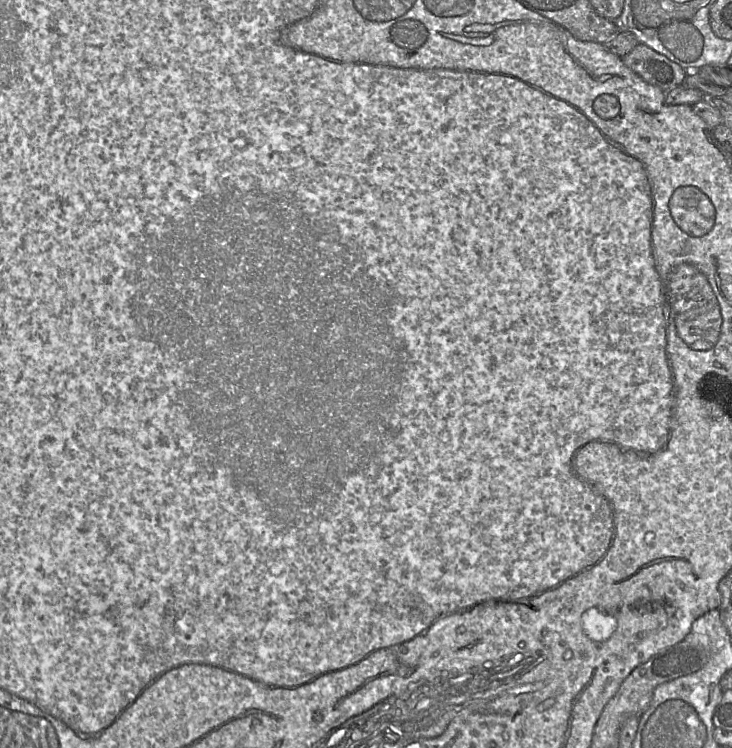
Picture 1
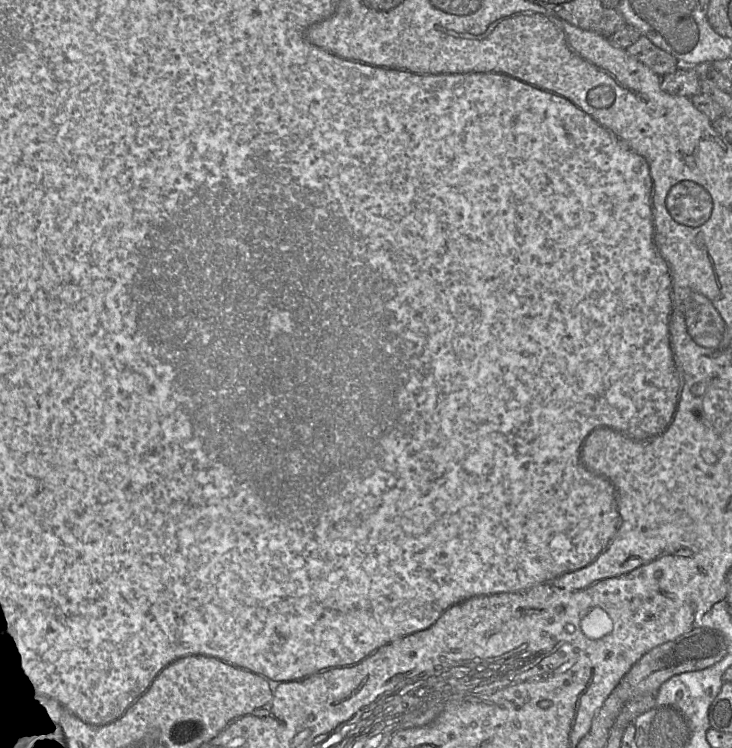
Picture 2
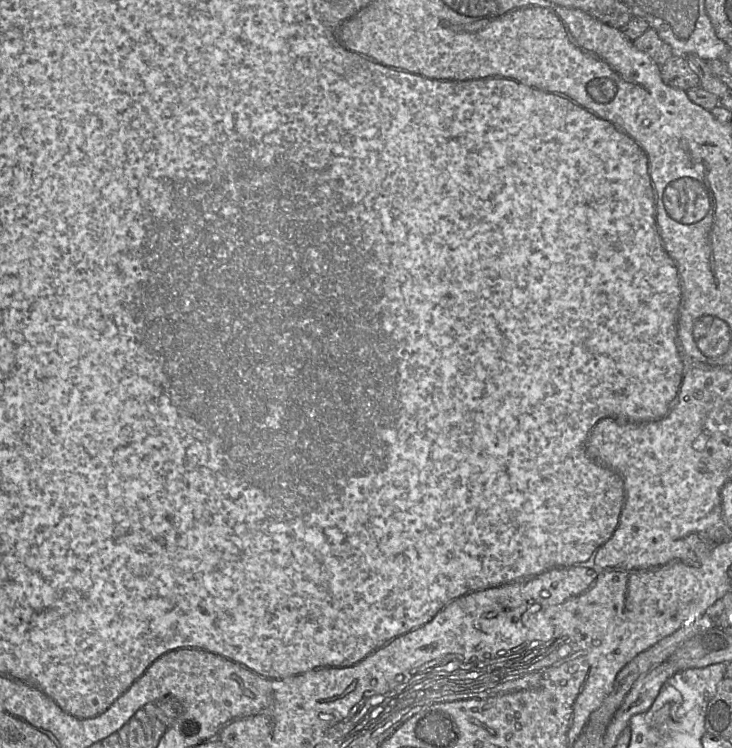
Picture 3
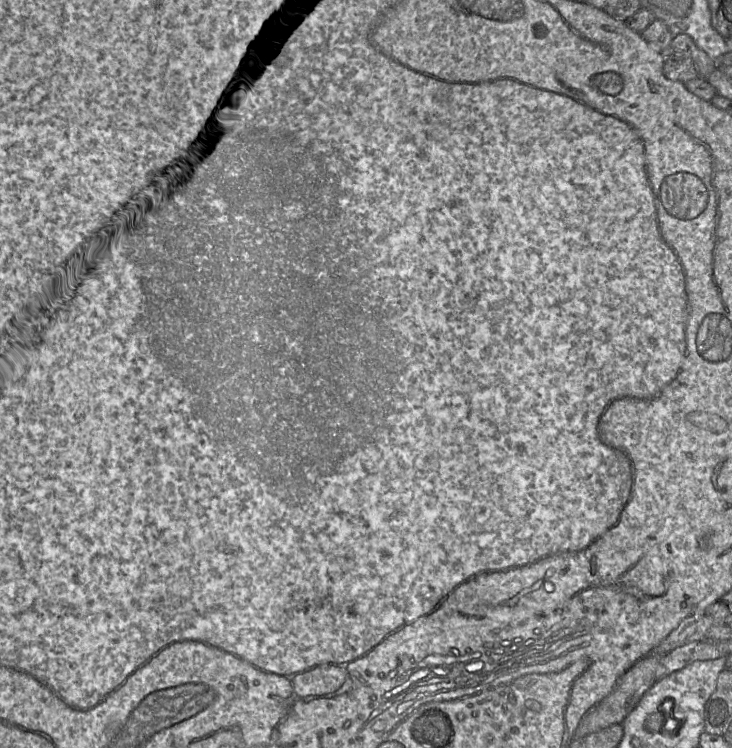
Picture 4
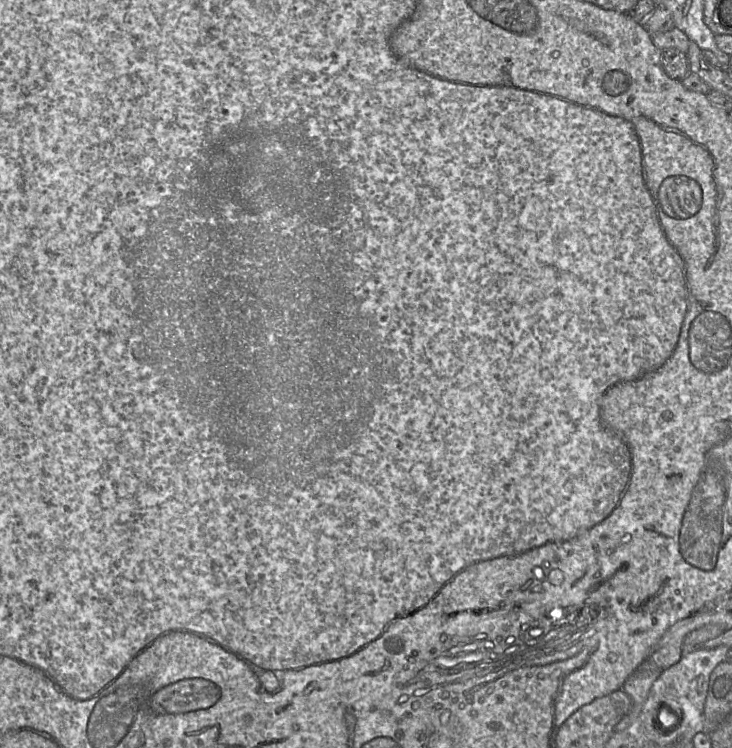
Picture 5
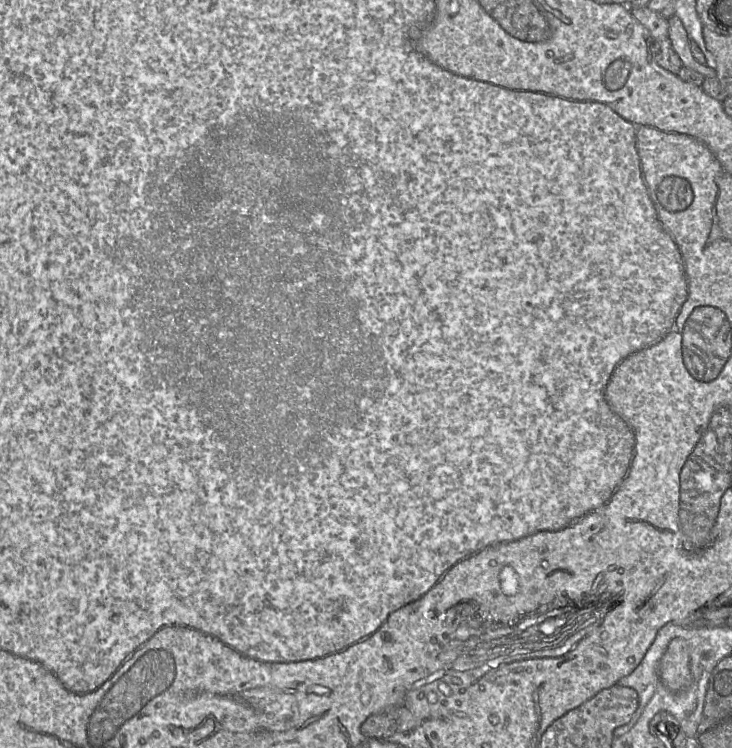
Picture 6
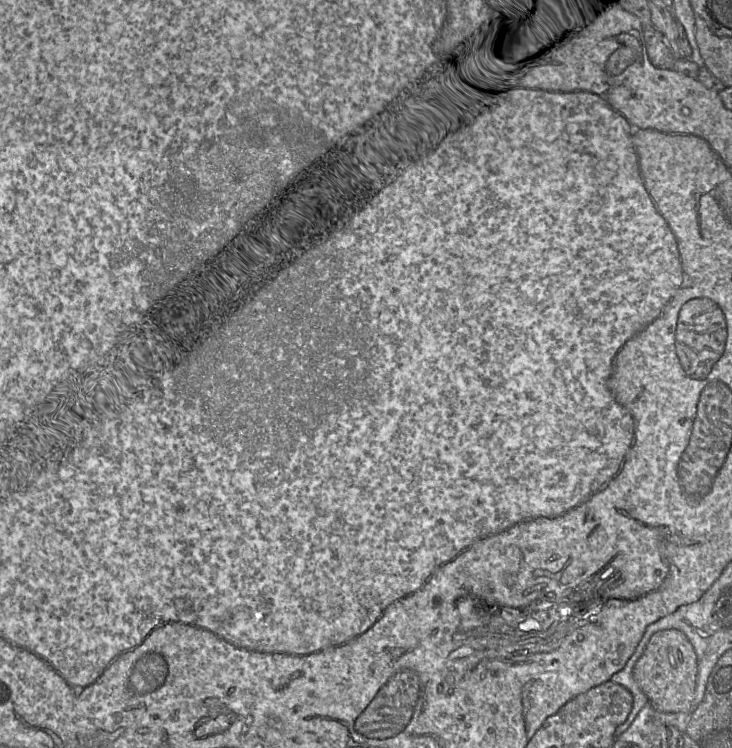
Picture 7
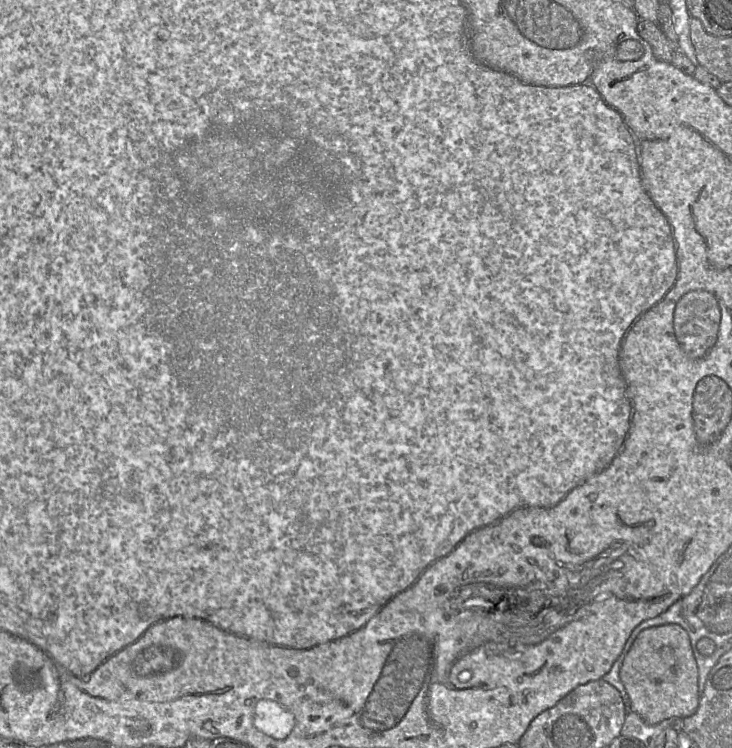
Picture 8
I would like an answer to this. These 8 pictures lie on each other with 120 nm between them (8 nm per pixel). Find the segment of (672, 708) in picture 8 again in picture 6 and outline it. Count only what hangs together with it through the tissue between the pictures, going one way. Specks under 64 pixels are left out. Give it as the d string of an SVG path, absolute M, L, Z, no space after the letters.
M674 638L658 665L659 681L671 692L686 690L692 683L688 643Z

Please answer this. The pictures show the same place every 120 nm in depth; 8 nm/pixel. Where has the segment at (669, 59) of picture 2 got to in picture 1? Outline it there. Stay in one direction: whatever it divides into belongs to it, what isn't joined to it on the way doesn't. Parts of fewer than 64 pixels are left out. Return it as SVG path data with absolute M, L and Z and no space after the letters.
M638 43L628 54L621 58L623 63L644 81L660 88L664 93L681 85L688 71L666 56L656 52L645 44Z

